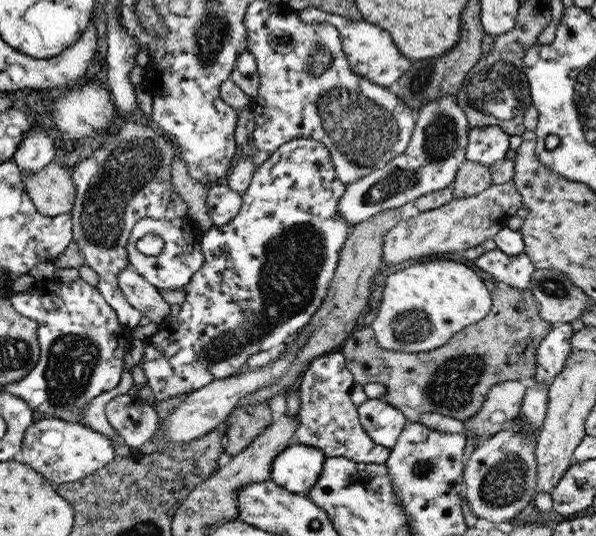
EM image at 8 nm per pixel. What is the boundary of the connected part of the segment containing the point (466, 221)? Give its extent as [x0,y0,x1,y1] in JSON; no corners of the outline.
[383,181,523,267]

